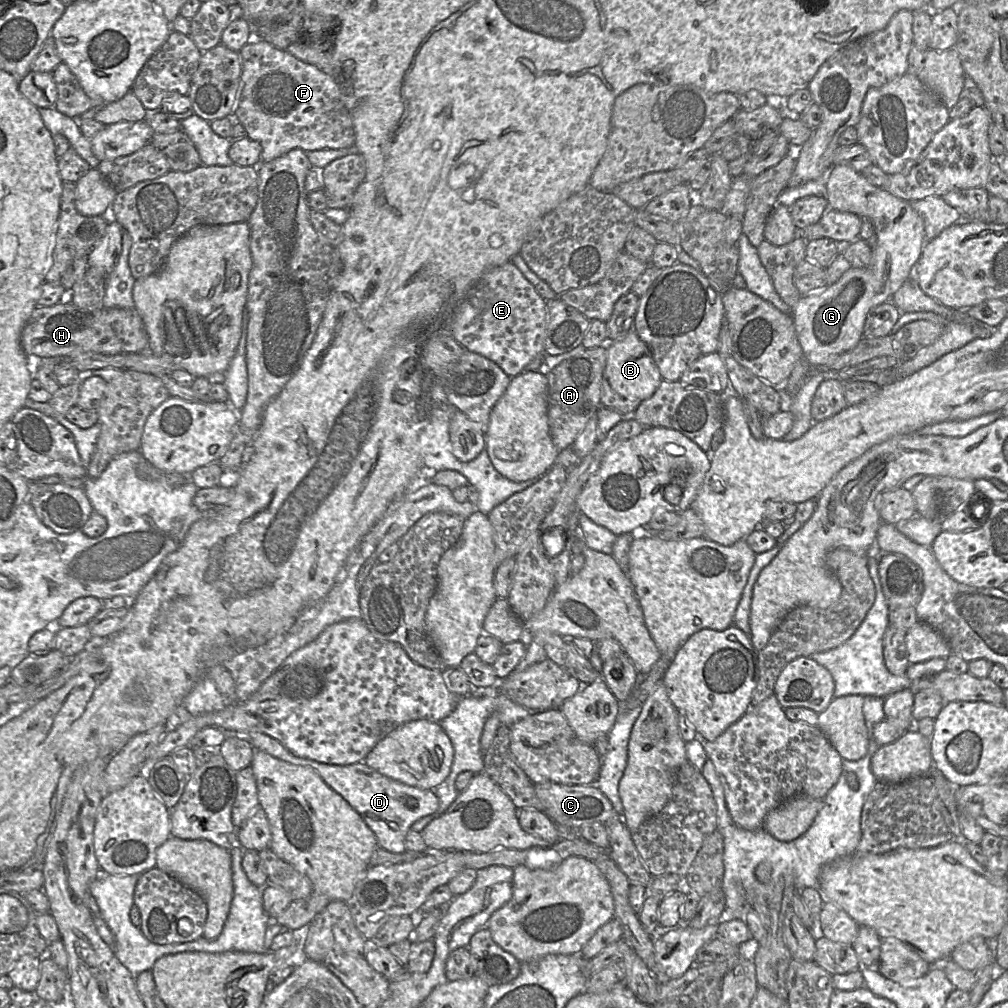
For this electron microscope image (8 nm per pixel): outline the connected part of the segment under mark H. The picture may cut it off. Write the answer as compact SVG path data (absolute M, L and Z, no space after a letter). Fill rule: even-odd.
M71 301L53 306L37 306L21 333L21 347L32 359L77 356L82 353L115 355L148 349L149 339L138 312L123 308L83 310Z

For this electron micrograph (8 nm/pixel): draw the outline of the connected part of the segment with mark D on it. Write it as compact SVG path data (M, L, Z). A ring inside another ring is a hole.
M251 732L248 739L256 750L262 750L288 763L315 770L331 789L360 814L374 833L379 847L389 852L407 851L405 838L412 825L420 818L434 814L438 810L439 801L433 790L420 789L395 781L370 768L364 761L350 765L321 763L294 755L281 742L262 732Z

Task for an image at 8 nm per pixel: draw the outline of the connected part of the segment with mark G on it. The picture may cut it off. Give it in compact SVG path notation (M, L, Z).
M834 165L827 173L826 187L828 207L840 212L854 213L863 220L869 220L874 226L877 242L872 249L872 260L867 268L851 266L836 282L819 291L803 295L792 307L791 316L804 358L814 369L825 368L829 362L859 343L864 337L863 330L867 315L880 304L891 301L893 294L910 277L911 270L918 262L927 243L924 220L910 202L874 186L862 173L853 168Z

